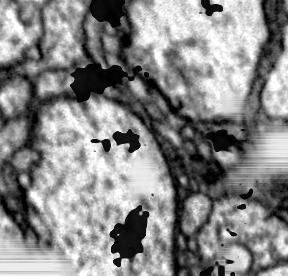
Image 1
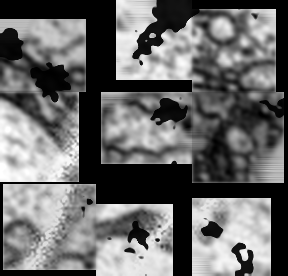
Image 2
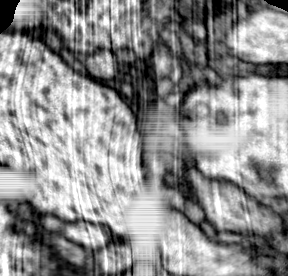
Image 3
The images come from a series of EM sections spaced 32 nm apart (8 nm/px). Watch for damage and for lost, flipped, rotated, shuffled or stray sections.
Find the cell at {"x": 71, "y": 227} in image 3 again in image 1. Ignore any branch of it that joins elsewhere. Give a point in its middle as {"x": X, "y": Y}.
{"x": 22, "y": 159}

